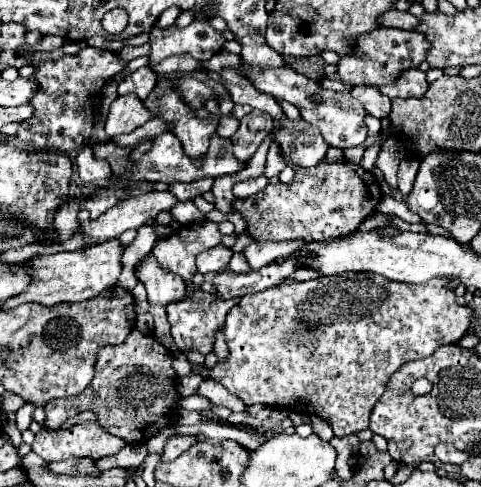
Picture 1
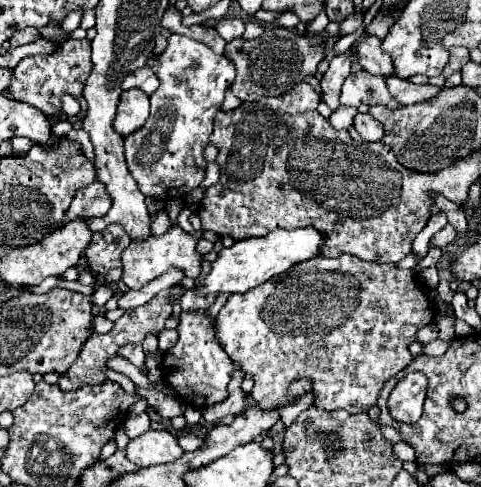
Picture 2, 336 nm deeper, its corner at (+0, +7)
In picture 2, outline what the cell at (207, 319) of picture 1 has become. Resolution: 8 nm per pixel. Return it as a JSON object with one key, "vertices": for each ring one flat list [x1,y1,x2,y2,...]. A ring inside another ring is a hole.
{"vertices":[[181,312,179,322,179,340,177,344,163,354,161,370,163,382,175,390,175,394,187,406,207,408,227,398,227,384,233,374,233,362,215,340,215,324,207,318,205,312]]}

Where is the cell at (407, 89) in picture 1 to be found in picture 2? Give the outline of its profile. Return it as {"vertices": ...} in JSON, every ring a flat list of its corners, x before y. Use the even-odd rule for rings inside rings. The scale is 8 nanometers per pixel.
{"vertices":[[363,34,355,40,355,60,363,70,371,74,391,74,391,56,381,50,381,40,375,36]]}

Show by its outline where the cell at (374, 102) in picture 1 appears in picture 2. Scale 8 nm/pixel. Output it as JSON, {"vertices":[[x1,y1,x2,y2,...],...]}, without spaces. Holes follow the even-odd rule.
{"vertices":[[389,76,387,78,387,86,389,86,389,92,395,94,395,100,399,100,401,104,417,104,417,102,427,102,427,100,433,100,441,88,439,86,417,86,409,80,399,80,395,76]]}

